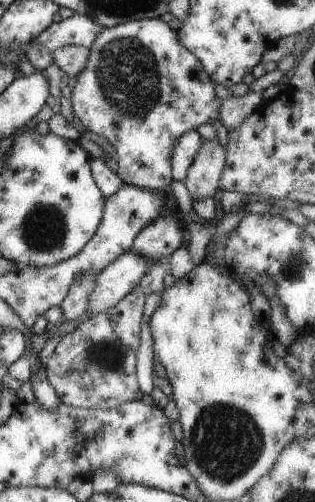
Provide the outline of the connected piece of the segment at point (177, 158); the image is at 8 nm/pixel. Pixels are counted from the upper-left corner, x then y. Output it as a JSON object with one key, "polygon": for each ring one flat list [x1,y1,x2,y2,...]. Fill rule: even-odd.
{"polygon":[[197,130,187,131,177,139,171,155,172,179,183,182,187,177,187,171,195,159,195,153,201,147,201,139]]}

